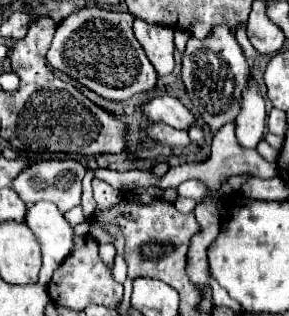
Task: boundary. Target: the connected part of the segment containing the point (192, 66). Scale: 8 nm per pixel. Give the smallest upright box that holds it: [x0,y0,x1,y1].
[181,24,249,132]

